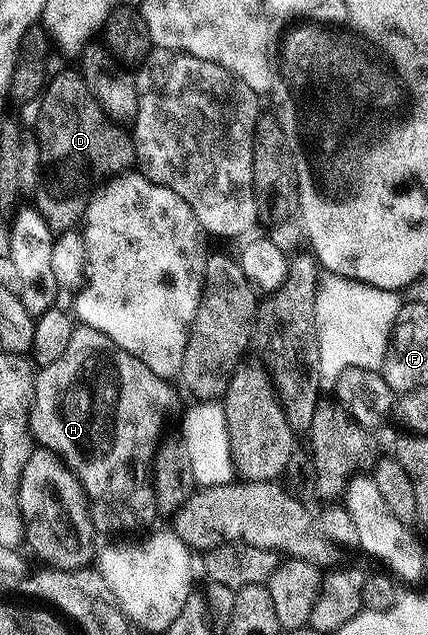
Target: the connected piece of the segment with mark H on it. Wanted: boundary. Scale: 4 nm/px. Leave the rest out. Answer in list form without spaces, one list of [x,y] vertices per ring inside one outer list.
[[[78,324],[74,328],[71,340],[67,342],[67,347],[63,350],[63,355],[59,355],[59,359],[55,359],[55,363],[44,366],[34,376],[33,402],[29,404],[29,431],[33,435],[34,442],[40,448],[50,449],[56,457],[60,457],[65,462],[69,472],[76,475],[77,482],[81,485],[81,490],[85,493],[85,499],[89,503],[89,518],[92,519],[94,530],[98,534],[125,533],[121,535],[129,535],[132,534],[129,533],[132,529],[141,529],[144,525],[151,524],[153,520],[158,520],[159,514],[155,491],[153,490],[151,470],[153,468],[153,459],[157,456],[157,446],[162,440],[161,428],[165,425],[163,415],[173,405],[173,389],[169,385],[172,384],[166,378],[160,377],[155,371],[151,371],[151,367],[147,367],[145,363],[135,359],[135,355],[131,355],[115,343],[111,343],[111,339],[107,339],[107,335],[103,335],[83,324]]]

